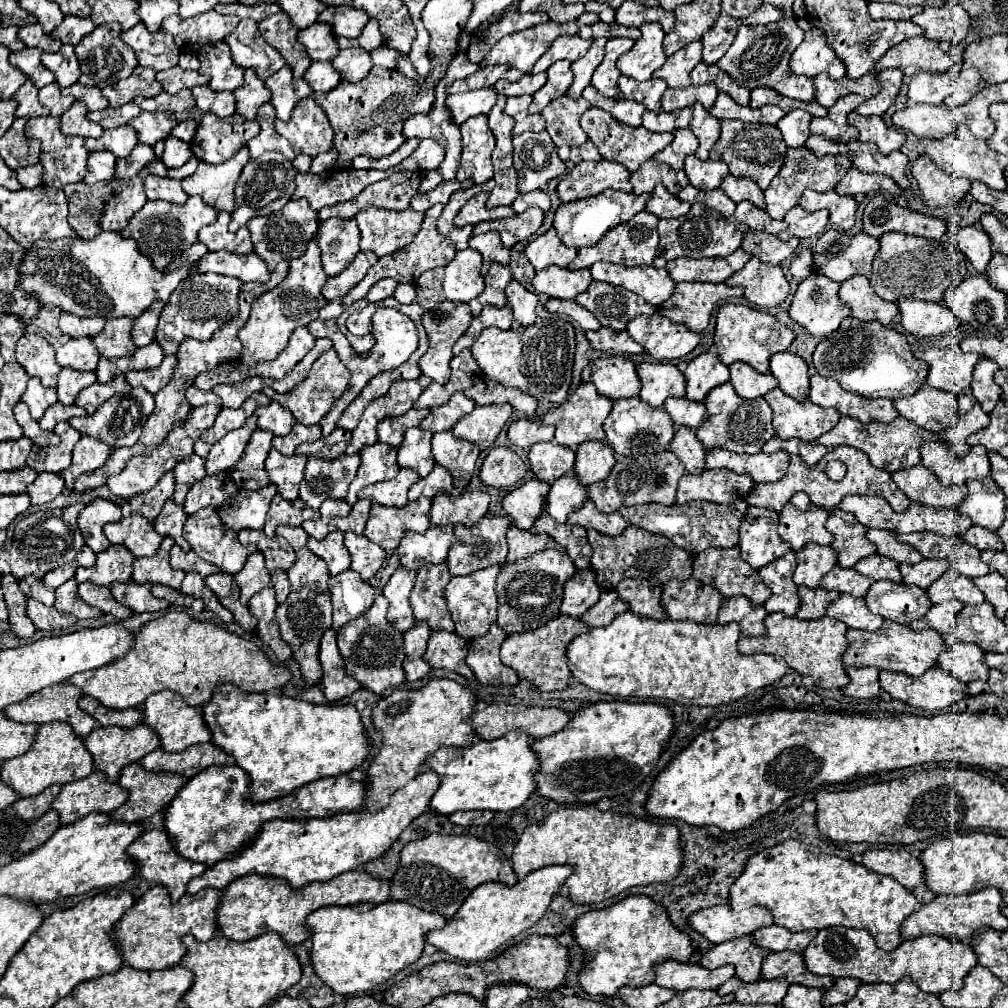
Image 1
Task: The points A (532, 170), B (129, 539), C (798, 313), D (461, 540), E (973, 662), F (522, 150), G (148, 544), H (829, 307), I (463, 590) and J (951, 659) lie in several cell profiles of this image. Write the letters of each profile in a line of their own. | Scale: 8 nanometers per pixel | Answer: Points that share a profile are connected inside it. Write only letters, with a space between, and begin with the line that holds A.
A F
B G
C H
D
E J
I

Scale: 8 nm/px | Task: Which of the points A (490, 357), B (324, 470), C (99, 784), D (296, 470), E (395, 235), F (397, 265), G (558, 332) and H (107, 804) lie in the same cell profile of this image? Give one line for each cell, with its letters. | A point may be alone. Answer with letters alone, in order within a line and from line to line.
A G
B
C H
D
E
F

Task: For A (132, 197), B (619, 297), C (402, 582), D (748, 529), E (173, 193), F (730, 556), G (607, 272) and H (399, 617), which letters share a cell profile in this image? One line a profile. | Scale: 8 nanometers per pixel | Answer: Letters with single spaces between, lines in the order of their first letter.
A
B
C H
D
E
F
G

